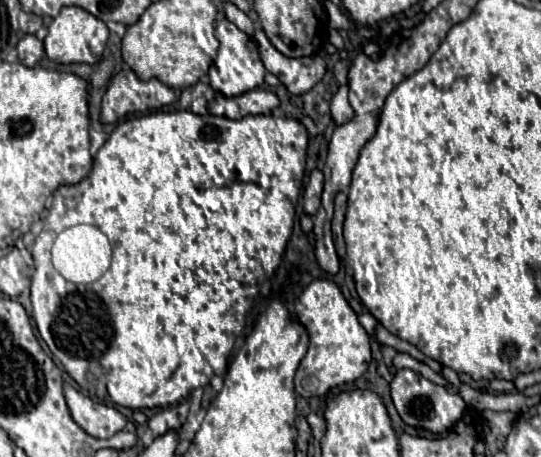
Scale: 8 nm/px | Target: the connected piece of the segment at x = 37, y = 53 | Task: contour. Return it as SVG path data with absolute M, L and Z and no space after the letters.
M26 35L16 49L18 49L20 63L24 63L26 67L34 67L44 55L44 43L36 35Z

